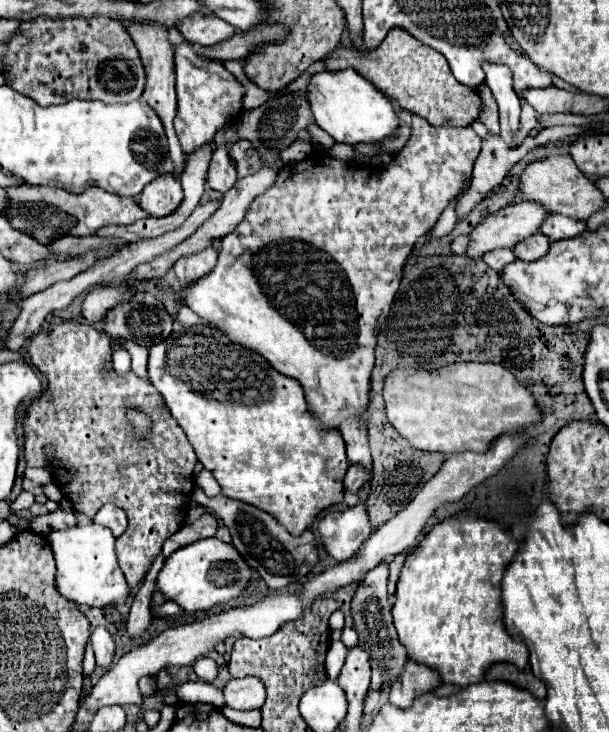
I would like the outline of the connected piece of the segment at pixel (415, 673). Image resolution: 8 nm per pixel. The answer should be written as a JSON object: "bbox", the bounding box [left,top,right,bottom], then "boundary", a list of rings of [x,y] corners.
{"bbox":[390,660,442,708],"boundary":[[[410,660],[406,664],[400,680],[392,684],[390,704],[398,706],[398,708],[410,708],[410,704],[414,702],[416,696],[432,692],[440,684],[442,684],[442,678],[436,670],[430,670],[430,666]]]}

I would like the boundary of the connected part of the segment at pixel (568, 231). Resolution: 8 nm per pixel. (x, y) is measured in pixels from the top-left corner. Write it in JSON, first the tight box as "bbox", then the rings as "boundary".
{"bbox":[542,214,586,240],"boundary":[[[550,214],[546,218],[546,224],[542,224],[542,234],[548,236],[550,240],[564,240],[564,238],[574,238],[586,230],[584,220],[574,220],[570,216],[562,214]]]}

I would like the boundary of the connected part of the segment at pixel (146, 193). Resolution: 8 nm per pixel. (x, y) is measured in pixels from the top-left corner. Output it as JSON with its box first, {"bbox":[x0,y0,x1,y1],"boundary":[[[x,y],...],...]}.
{"bbox":[138,174,182,218],"boundary":[[[172,174],[158,176],[142,190],[138,204],[154,218],[168,216],[178,208],[178,204],[182,204],[182,186],[178,184],[178,178]]]}

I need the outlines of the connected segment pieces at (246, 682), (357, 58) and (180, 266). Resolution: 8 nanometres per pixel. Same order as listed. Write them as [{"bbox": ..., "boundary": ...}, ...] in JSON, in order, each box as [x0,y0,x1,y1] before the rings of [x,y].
[{"bbox":[224,676,266,710],"boundary":[[[246,676],[246,678],[234,678],[226,684],[224,688],[224,698],[226,704],[236,708],[236,710],[252,710],[252,708],[262,708],[266,700],[266,688],[262,680],[256,676]]]},{"bbox":[326,28,482,128],"boundary":[[[392,28],[380,44],[380,48],[372,52],[358,52],[354,48],[344,50],[342,46],[336,48],[336,58],[326,60],[326,68],[354,68],[380,92],[394,98],[400,108],[426,118],[432,126],[464,128],[474,124],[482,112],[482,98],[478,96],[478,92],[456,82],[448,66],[448,60],[440,52],[416,40],[404,28]]]},{"bbox":[174,246,218,292],"boundary":[[[214,246],[206,248],[200,254],[180,258],[174,264],[174,272],[176,272],[176,278],[180,282],[180,292],[182,292],[182,288],[188,288],[190,284],[194,284],[194,280],[200,280],[202,276],[212,272],[212,268],[216,266],[216,260],[218,260],[218,252]]]}]

